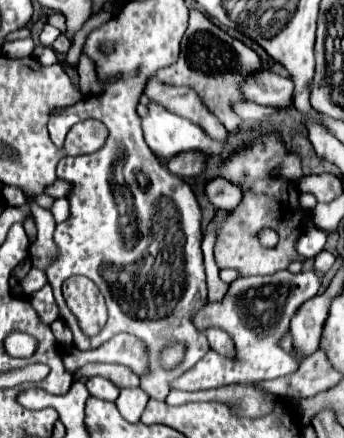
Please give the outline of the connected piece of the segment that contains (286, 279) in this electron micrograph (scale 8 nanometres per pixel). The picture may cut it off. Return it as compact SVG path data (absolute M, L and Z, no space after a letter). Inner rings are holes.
M282 270L270 276L248 276L230 282L224 298L220 302L206 302L192 316L194 318L192 324L198 330L208 330L208 328L224 330L232 338L236 356L224 358L216 350L208 350L206 356L188 372L184 372L180 378L176 378L170 384L170 388L208 390L226 384L252 384L260 380L274 380L294 372L294 368L298 368L298 362L294 362L292 356L286 350L282 350L280 340L284 338L282 334L290 330L290 320L296 314L296 310L306 300L318 294L320 284L322 278L314 270L304 270L300 274Z

